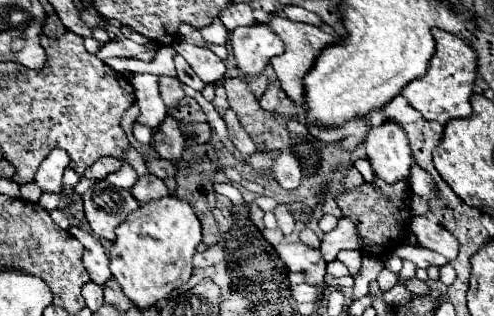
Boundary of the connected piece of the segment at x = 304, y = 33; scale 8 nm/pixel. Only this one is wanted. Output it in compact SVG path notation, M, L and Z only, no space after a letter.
M271 18L269 20L269 26L275 30L275 34L283 40L285 44L285 52L281 56L275 56L271 58L271 66L275 68L275 74L279 78L279 84L281 88L285 90L285 94L295 102L295 104L303 104L303 76L311 70L317 54L329 46L329 42L333 42L333 34L327 34L323 32L319 26L309 26L309 24L301 24L301 22L293 22L293 20L287 20L287 18Z

